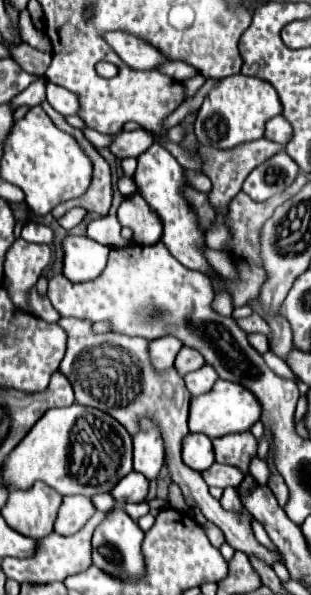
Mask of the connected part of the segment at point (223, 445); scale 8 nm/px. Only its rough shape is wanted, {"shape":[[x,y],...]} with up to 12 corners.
{"shape":[[247,430],[213,440],[219,464],[249,474],[257,440]]}

